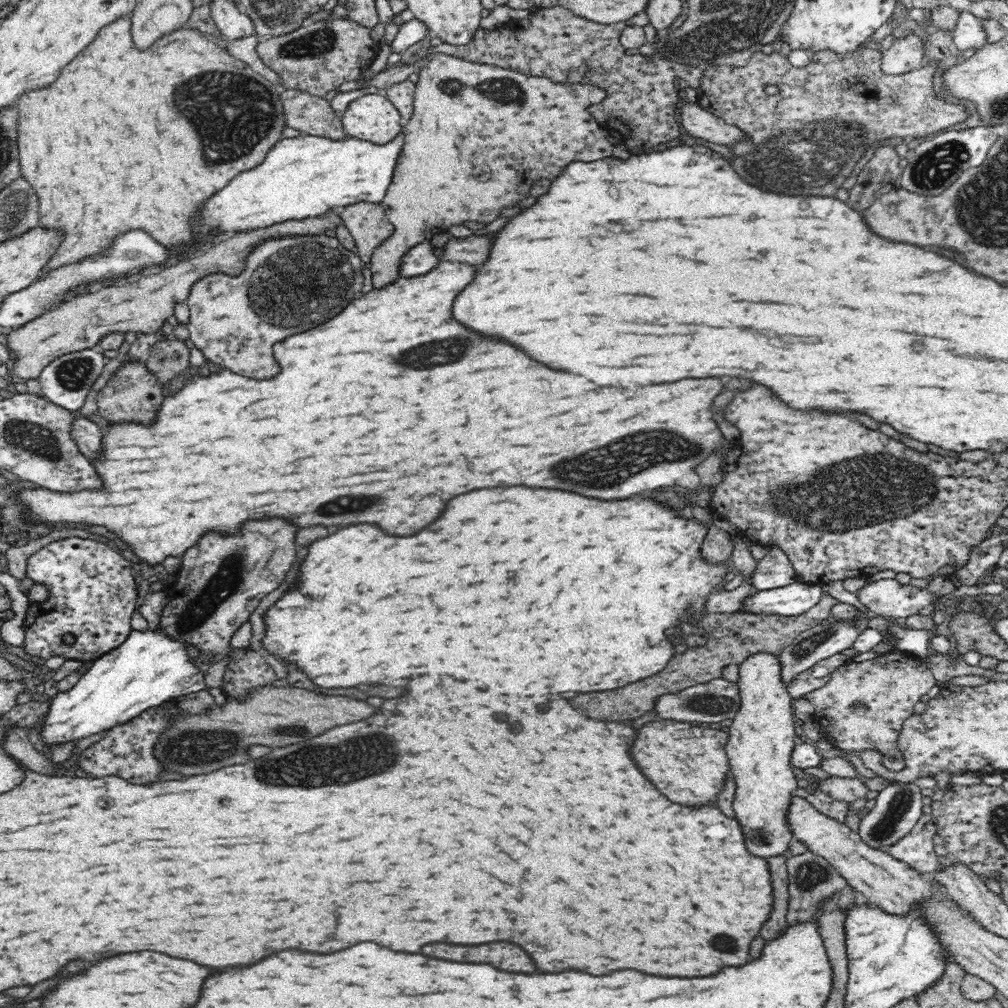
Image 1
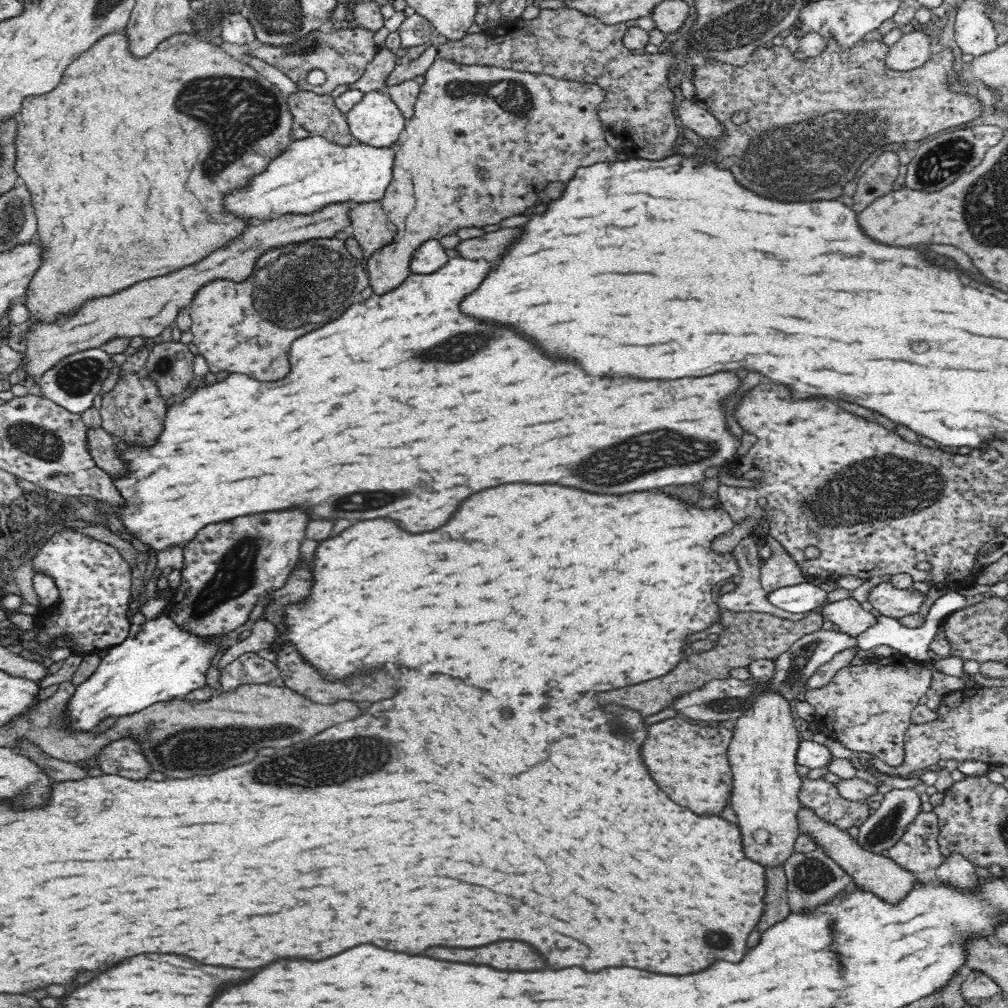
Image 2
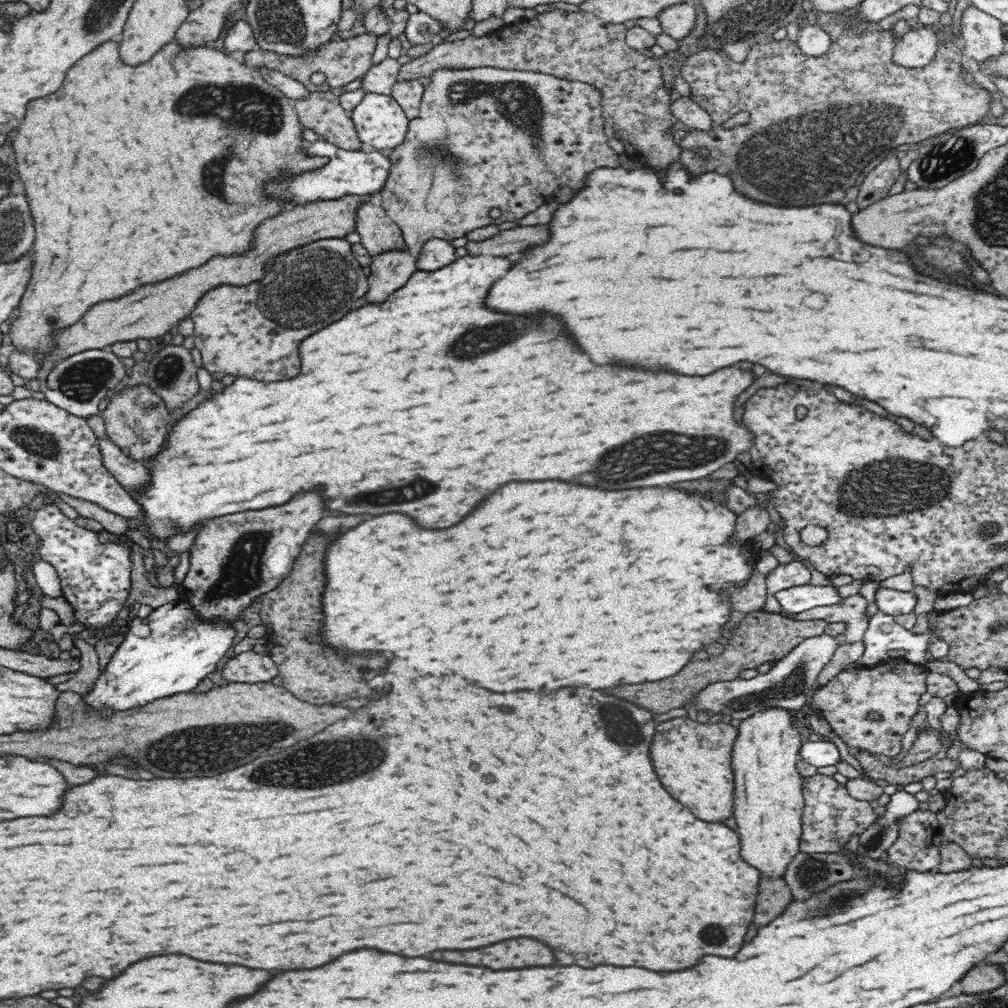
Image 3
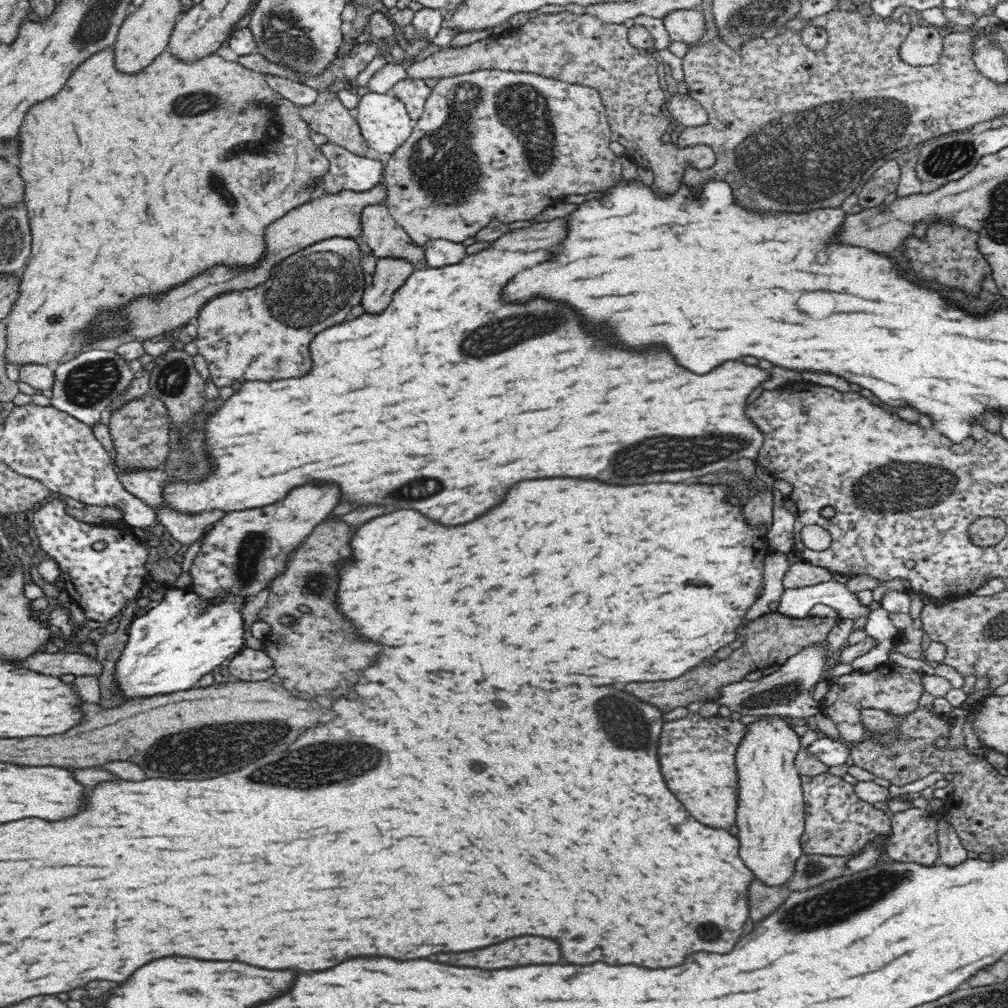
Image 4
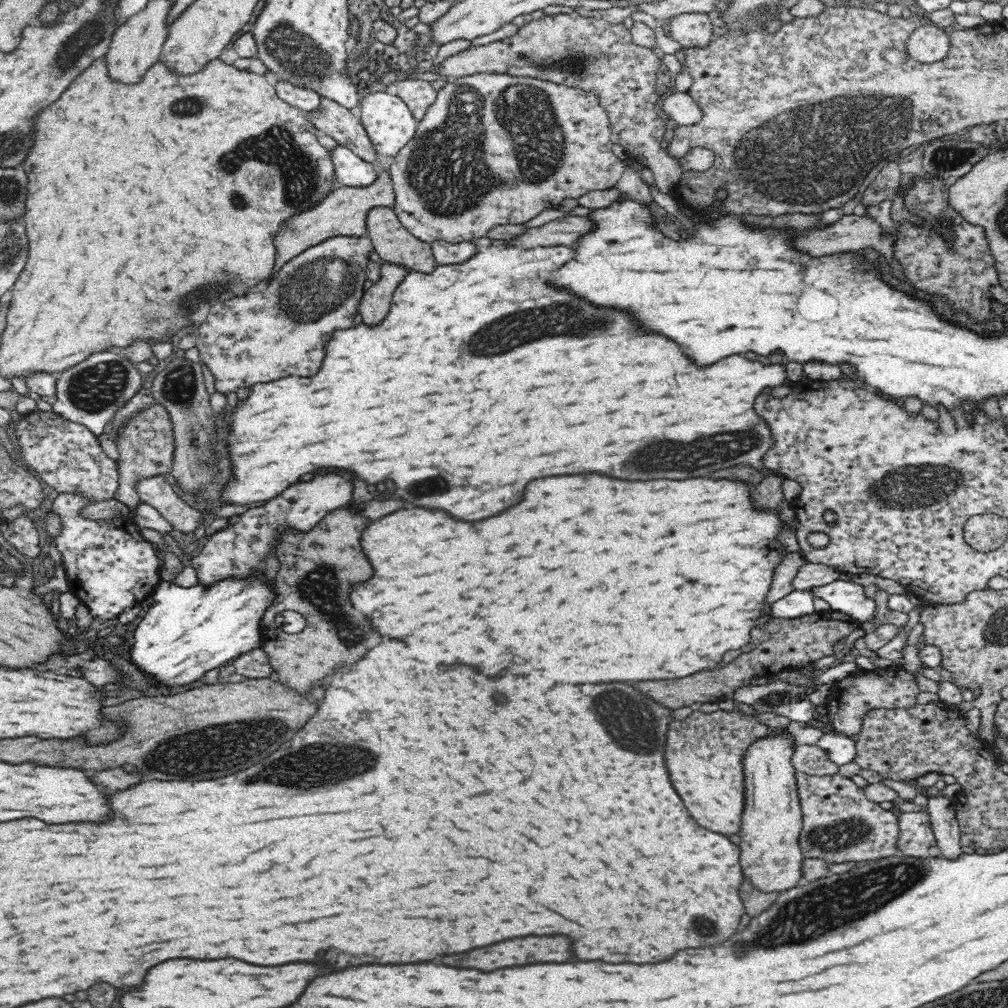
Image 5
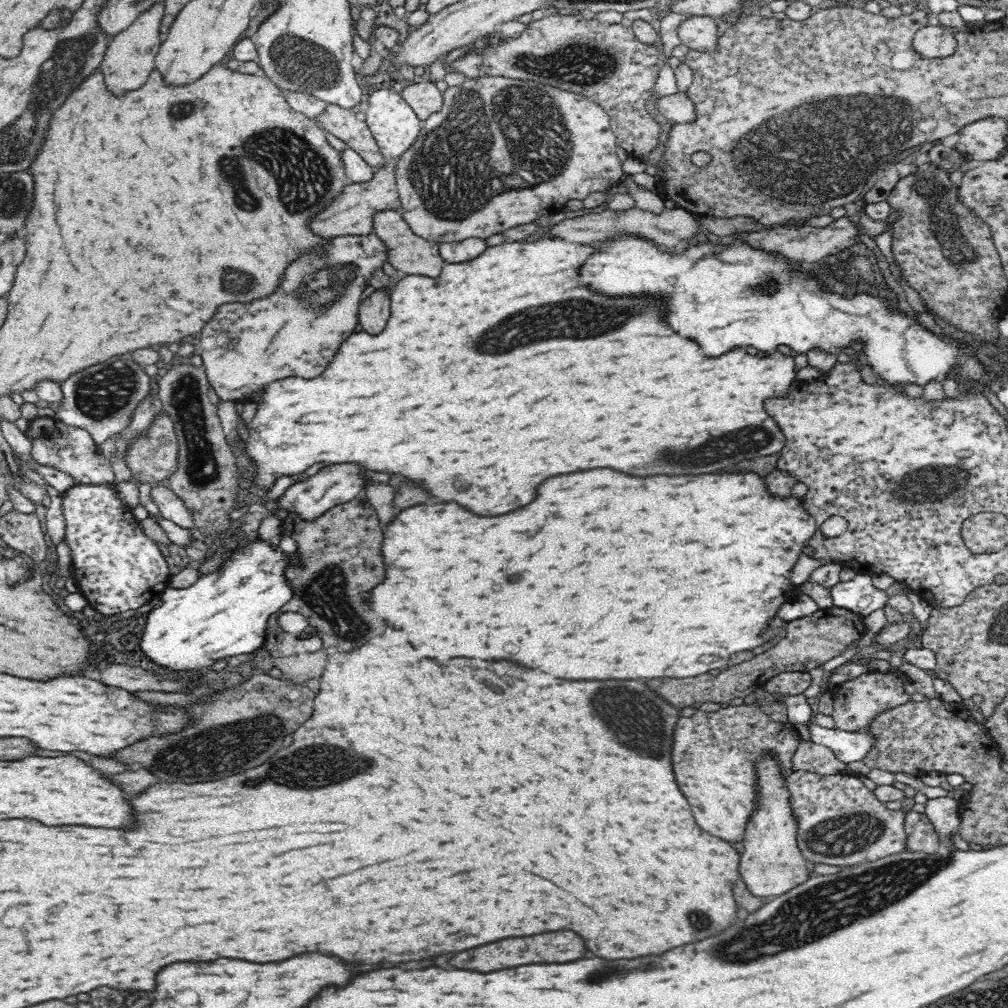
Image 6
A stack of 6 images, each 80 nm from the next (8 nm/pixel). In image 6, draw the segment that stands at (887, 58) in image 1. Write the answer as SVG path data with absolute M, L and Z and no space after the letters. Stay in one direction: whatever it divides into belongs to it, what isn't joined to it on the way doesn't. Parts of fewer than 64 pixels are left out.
M926 25L912 36L914 51L926 59L941 59L956 50L956 39L952 31L940 25Z

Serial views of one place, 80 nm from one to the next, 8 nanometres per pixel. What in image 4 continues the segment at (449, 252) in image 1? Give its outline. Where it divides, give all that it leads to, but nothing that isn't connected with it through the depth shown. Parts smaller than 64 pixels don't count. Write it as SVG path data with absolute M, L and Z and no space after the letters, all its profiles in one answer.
M562 218L550 220L550 222L540 222L528 228L518 228L512 230L498 240L492 241L492 248L496 250L538 250L538 248L550 248L558 244L564 234L566 234L566 222Z

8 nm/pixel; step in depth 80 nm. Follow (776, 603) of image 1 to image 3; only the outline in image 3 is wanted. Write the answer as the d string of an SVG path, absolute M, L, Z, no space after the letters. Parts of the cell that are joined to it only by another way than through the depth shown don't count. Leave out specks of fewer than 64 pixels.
M802 584L791 586L775 593L775 598L786 613L800 614L818 606L839 604L841 598L838 590L833 586L814 586Z

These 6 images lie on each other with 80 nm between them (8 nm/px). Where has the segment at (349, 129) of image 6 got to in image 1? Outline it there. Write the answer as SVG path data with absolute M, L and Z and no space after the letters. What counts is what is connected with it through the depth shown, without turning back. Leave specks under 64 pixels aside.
M285 89L280 94L284 107L285 126L295 128L302 135L327 137L332 140L344 139L347 135L343 123L328 100L312 96L298 89Z

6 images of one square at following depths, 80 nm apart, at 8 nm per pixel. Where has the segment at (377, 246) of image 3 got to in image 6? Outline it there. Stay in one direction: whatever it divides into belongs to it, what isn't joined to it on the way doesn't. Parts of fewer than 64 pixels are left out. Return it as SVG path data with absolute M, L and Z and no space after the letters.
M380 210L376 212L372 216L372 233L386 245L386 260L401 275L420 274L436 277L446 263L439 255L438 243L426 240L412 232L412 229L408 227L408 224L400 216L399 211Z

